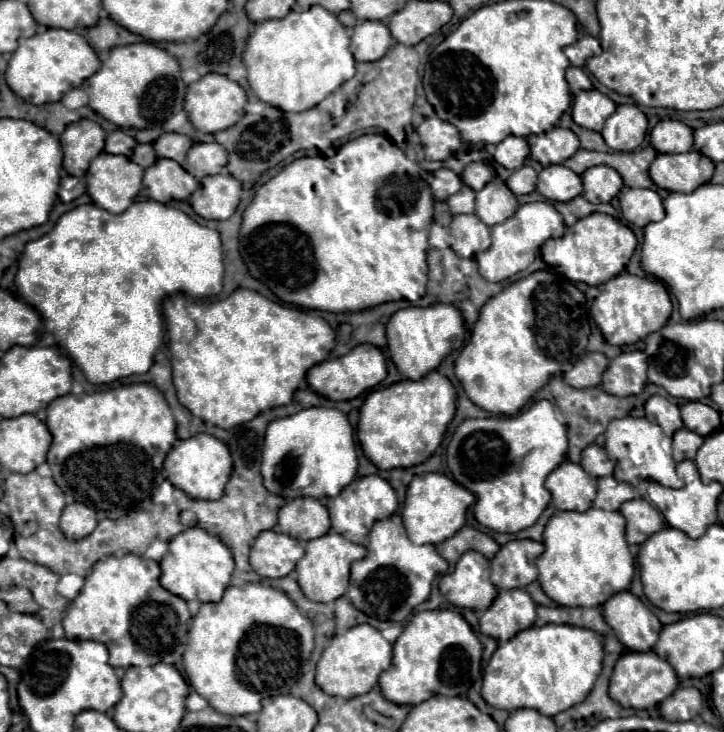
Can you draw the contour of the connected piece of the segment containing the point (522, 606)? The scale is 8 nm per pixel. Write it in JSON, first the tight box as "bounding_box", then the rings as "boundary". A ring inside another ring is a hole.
{"bounding_box":[480,588,536,642],"boundary":[[[524,588],[502,590],[480,616],[480,632],[498,642],[508,642],[516,632],[530,628],[534,620],[536,604]]]}

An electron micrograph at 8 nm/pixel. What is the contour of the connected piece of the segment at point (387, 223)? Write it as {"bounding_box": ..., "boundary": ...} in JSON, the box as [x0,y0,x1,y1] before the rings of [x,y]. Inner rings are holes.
{"bounding_box":[240,134,434,312],"boundary":[[[364,134],[341,146],[332,157],[304,156],[286,164],[262,184],[242,214],[240,256],[250,274],[266,284],[282,302],[306,310],[360,312],[384,302],[416,302],[426,294],[428,232],[434,198],[416,172],[418,164],[382,134]],[[376,192],[418,192],[418,204],[404,216],[384,214],[376,206]]]}

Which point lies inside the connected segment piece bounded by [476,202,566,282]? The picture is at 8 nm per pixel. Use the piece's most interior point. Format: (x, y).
(515, 242)

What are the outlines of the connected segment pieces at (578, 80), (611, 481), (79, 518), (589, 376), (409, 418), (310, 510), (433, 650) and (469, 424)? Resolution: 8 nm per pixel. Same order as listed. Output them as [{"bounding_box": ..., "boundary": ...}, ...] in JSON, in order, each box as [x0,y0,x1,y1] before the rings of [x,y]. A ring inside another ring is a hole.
[{"bounding_box":[566,66,592,92],"boundary":[[[570,66],[566,70],[566,80],[568,80],[572,92],[576,92],[576,90],[592,90],[592,82],[590,82],[588,74],[584,72],[584,68]]]},{"bounding_box":[592,476,638,510],"boundary":[[[604,476],[604,478],[598,478],[598,494],[592,506],[602,510],[618,510],[620,504],[634,500],[636,496],[638,494],[632,484],[618,482],[614,476]]]},{"bounding_box":[60,502,98,540],"boundary":[[[80,502],[68,504],[60,516],[60,530],[70,540],[80,540],[88,536],[96,528],[96,524],[98,520],[94,510],[90,510],[86,504]]]},{"bounding_box":[564,352,608,388],"boundary":[[[588,352],[584,358],[580,358],[572,370],[564,374],[564,382],[572,388],[590,388],[598,386],[602,380],[604,370],[608,368],[608,358],[600,352]]]},{"bounding_box":[358,372,456,470],"boundary":[[[428,372],[420,380],[402,380],[368,394],[360,408],[358,442],[364,456],[380,470],[422,464],[440,446],[446,426],[456,410],[456,390],[440,372]]]},{"bounding_box":[278,498,330,540],"boundary":[[[296,498],[278,510],[278,526],[282,534],[296,540],[314,540],[330,530],[326,506],[316,498]]]},{"bounding_box":[380,610,482,704],"boundary":[[[424,610],[416,612],[410,622],[404,626],[402,634],[394,642],[392,650],[392,664],[388,670],[380,674],[380,690],[386,700],[394,704],[420,704],[434,694],[444,696],[466,696],[470,686],[480,678],[480,658],[482,658],[482,644],[478,636],[472,632],[470,624],[462,618],[462,614],[454,610]]]},{"bounding_box":[446,400,568,532],"boundary":[[[536,400],[516,416],[500,418],[466,418],[454,432],[446,448],[446,464],[452,478],[476,496],[474,518],[494,532],[520,532],[530,528],[550,502],[550,492],[544,488],[546,476],[566,458],[568,438],[566,426],[556,418],[556,410],[548,400]]]}]

